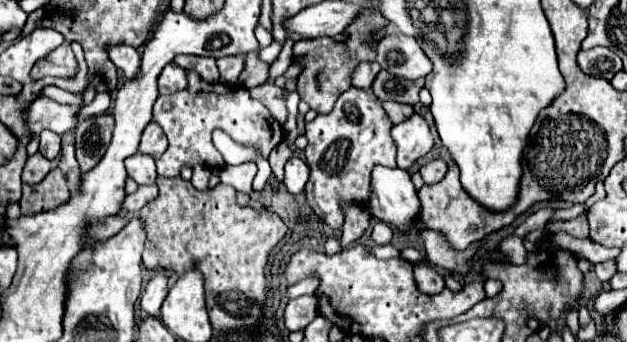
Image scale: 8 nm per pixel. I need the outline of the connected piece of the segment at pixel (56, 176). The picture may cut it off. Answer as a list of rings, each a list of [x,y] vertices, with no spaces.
[[[55,168],[39,184],[23,186],[23,196],[19,200],[19,208],[21,208],[21,214],[33,216],[37,212],[53,210],[53,208],[65,204],[65,200],[69,200],[67,180],[65,180],[63,172],[59,168]]]

